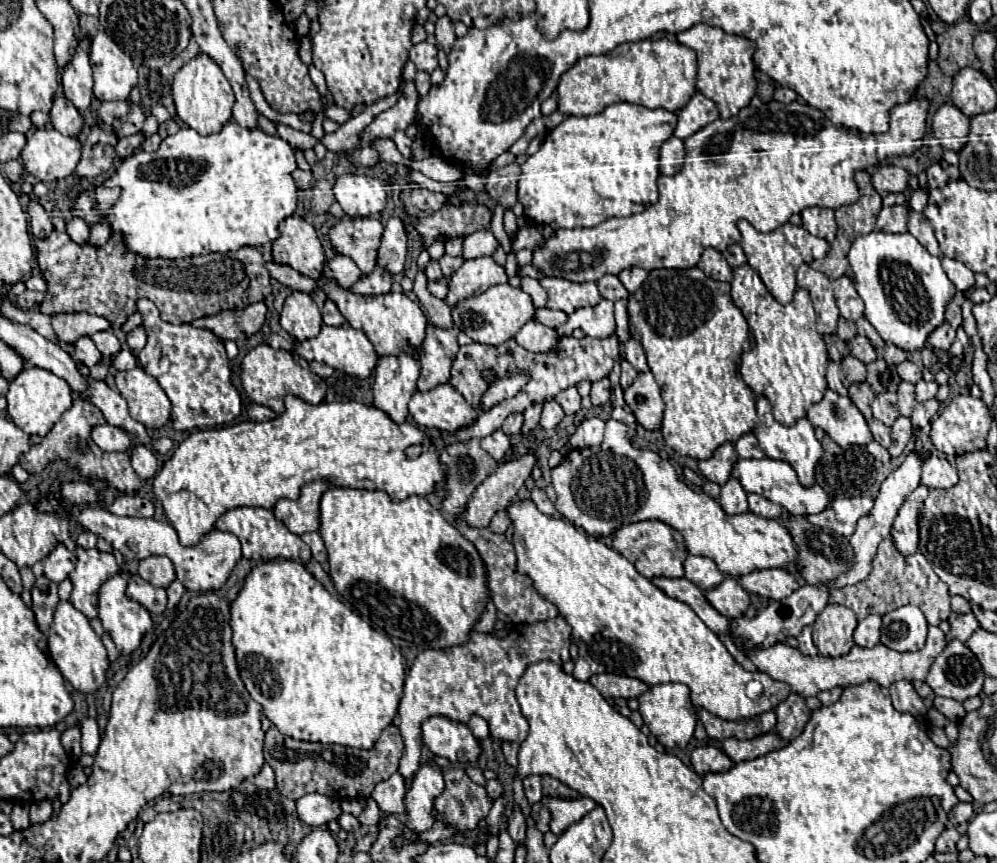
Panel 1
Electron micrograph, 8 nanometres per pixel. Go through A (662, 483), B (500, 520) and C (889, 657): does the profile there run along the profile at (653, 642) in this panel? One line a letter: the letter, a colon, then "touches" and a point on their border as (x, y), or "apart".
A: touches (579, 528)
B: touches (508, 518)
C: touches (776, 679)

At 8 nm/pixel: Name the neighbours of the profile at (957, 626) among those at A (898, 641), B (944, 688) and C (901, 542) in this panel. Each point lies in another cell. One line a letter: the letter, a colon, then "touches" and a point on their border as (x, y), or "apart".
A: apart
B: touches (957, 639)
C: apart

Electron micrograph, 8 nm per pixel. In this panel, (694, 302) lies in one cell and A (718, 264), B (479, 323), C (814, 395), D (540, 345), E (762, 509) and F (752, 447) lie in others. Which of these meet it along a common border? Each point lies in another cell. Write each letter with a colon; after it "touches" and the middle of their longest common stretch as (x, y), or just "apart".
A: touches (711, 277)
B: apart
C: touches (749, 340)
D: apart
E: apart
F: touches (742, 434)

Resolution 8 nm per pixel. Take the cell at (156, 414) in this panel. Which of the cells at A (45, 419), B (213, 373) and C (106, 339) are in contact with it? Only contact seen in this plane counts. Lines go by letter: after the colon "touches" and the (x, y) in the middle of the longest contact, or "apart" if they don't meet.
A: apart
B: touches (160, 387)
C: apart

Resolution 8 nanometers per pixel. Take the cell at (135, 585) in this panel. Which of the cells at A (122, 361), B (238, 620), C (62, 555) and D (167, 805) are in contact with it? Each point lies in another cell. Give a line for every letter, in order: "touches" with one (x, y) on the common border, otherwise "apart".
A: apart
B: apart
C: apart
D: apart

